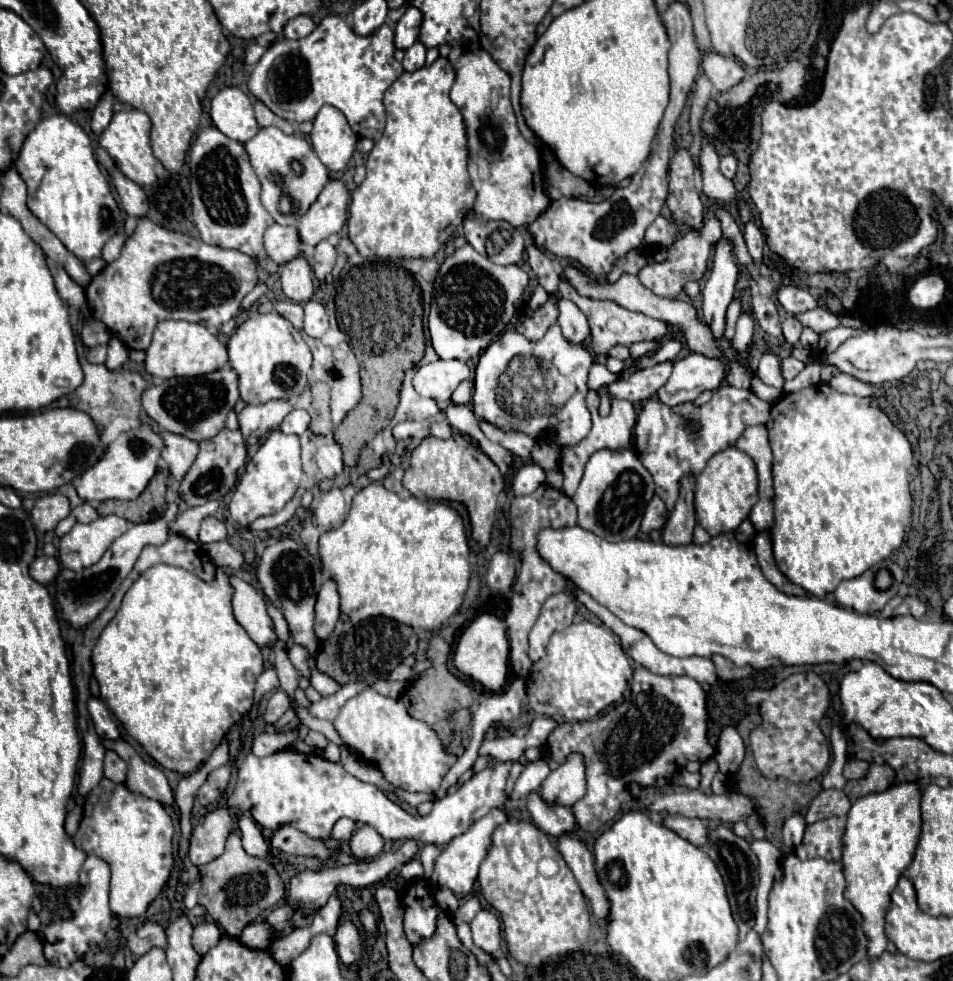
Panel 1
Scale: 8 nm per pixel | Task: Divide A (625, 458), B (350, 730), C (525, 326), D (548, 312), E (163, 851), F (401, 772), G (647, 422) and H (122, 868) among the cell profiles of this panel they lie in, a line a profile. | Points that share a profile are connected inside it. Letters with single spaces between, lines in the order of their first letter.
A
B F
C D
E H
G

